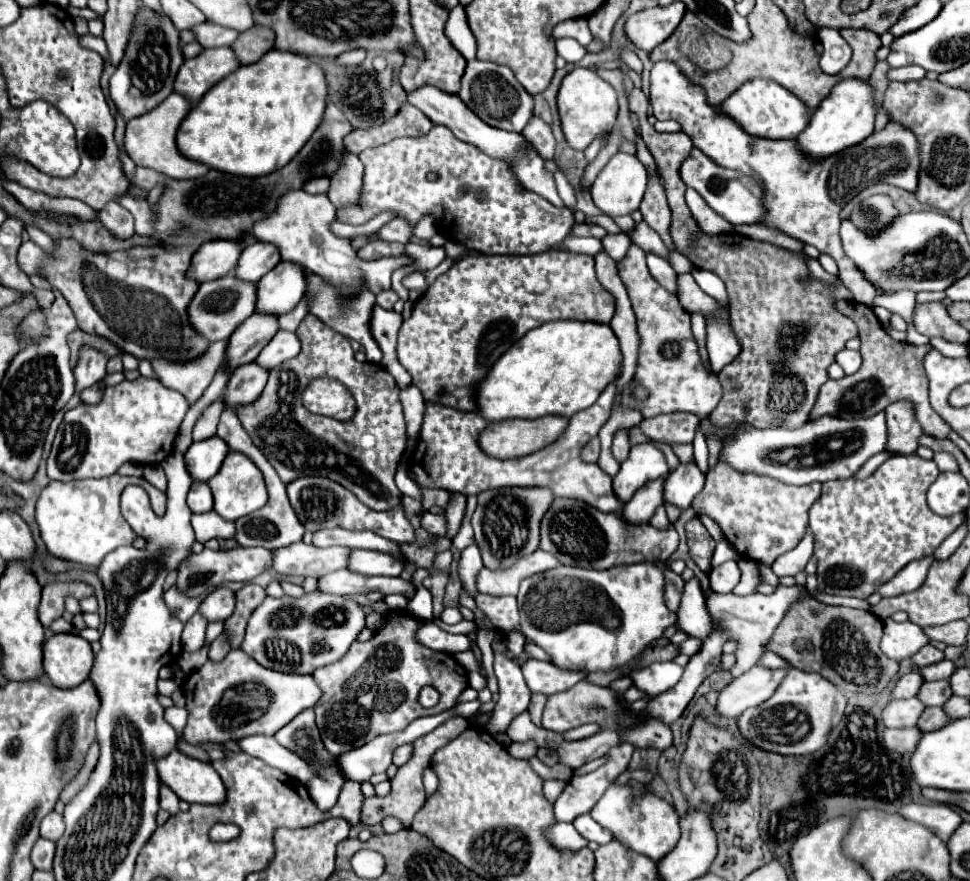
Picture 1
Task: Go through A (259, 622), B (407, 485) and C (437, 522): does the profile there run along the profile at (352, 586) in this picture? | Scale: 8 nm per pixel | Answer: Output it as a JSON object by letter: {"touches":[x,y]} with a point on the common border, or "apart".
{"A":{"touches":[330,593]},"B":"apart","C":"apart"}

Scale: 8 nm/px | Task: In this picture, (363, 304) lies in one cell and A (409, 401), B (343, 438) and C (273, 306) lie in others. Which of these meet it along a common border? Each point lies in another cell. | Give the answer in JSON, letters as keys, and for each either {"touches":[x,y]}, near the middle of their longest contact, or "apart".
{"A":"apart","B":{"touches":[329,326]},"C":{"touches":[307,283]}}

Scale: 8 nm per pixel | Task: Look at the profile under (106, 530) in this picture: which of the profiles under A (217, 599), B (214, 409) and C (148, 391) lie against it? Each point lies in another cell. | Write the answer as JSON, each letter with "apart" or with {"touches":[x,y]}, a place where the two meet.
{"A":"apart","B":"apart","C":{"touches":[82,479]}}

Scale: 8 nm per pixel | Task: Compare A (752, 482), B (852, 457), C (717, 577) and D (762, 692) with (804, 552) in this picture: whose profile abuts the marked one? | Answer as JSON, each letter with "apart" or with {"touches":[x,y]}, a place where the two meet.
{"A":{"touches":[789,550]},"B":"apart","C":"apart","D":"apart"}

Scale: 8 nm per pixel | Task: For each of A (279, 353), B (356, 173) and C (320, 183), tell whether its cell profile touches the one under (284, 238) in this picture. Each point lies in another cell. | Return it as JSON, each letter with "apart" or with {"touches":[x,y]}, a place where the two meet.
{"A":"apart","B":{"touches":[331,202]},"C":{"touches":[313,194]}}

